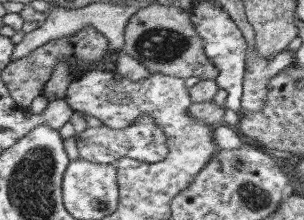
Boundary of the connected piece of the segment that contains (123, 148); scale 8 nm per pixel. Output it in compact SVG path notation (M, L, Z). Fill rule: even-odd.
M143 114L128 128L110 128L103 124L101 127L87 127L86 130L73 136L76 139L79 158L98 164L115 164L120 157L128 157L140 162L155 163L164 160L168 154L167 136L149 114Z

